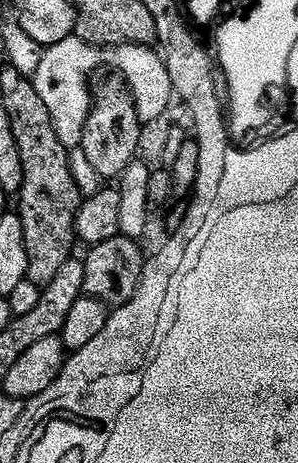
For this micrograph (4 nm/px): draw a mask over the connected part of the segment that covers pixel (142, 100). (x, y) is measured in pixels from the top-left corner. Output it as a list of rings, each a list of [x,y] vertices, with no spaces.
[[[77,35],[66,37],[61,43],[48,45],[43,49],[43,58],[33,80],[37,95],[41,95],[41,100],[49,110],[49,119],[53,119],[53,131],[57,131],[57,139],[61,139],[68,151],[78,149],[83,144],[83,126],[87,124],[93,104],[91,76],[102,65],[116,69],[124,77],[120,78],[135,97],[140,122],[157,119],[169,107],[176,96],[175,87],[171,84],[167,62],[153,50],[151,45],[100,47],[82,41]]]

